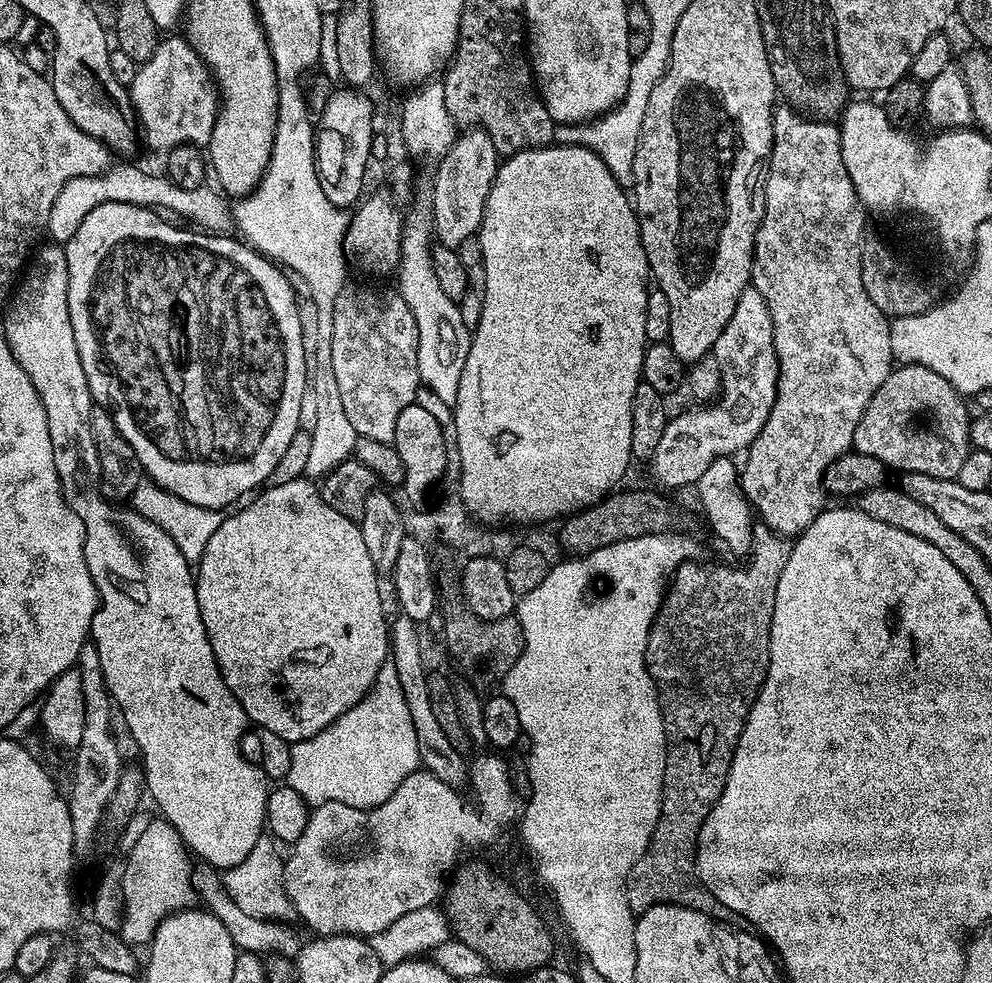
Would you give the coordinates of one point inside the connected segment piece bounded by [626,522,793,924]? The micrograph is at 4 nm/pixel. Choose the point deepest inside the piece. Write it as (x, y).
(708, 649)

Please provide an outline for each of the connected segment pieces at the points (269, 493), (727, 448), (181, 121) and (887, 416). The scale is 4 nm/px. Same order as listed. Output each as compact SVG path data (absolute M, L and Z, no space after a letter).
M301 478L282 486L265 487L252 499L247 501L249 504L245 508L237 507L233 516L225 515L222 526L218 526L218 530L214 530L214 535L210 537L210 542L206 542L206 550L194 572L198 610L202 614L202 622L206 626L206 634L210 638L210 646L214 650L222 678L238 698L245 717L251 723L253 720L257 729L270 730L270 734L278 734L278 738L294 745L299 740L314 738L314 734L326 730L326 726L333 724L339 716L346 714L346 710L350 710L363 696L367 696L376 681L378 670L390 656L390 620L389 617L384 617L384 600L380 597L381 577L374 562L370 560L370 550L366 550L366 538L362 536L359 523L338 514L334 506L326 506L319 487L311 479Z
M751 286L742 290L738 298L738 306L734 306L734 314L730 314L730 322L718 334L718 342L714 355L720 371L720 390L715 402L705 403L700 408L692 408L689 412L680 412L671 417L662 430L662 439L658 441L658 450L654 450L650 461L652 476L660 484L668 488L684 488L695 485L702 478L706 466L717 460L719 456L735 457L735 452L743 453L758 438L762 426L766 426L766 418L770 418L770 410L776 401L776 380L780 377L778 358L774 350L774 330L770 310L766 306L764 296Z
M183 35L161 39L145 64L136 69L130 99L137 121L144 123L144 136L152 148L179 148L181 144L207 145L216 125L218 89L204 59Z
M906 364L893 367L892 373L878 386L874 398L870 398L870 406L862 414L862 422L858 422L858 430L854 430L852 448L862 454L870 454L870 458L878 458L889 469L897 468L897 473L917 472L933 476L939 480L957 479L962 464L970 451L968 425L970 415L964 405L965 397L956 391L942 374L934 374L921 364Z

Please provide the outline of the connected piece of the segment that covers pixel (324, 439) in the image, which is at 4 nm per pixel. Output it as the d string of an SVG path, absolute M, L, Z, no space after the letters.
M323 346L314 356L314 371L310 376L310 412L312 408L312 441L310 454L306 457L304 476L308 478L323 478L333 472L343 460L349 459L356 451L356 431L349 421L349 416L342 406L341 393L338 391L337 379L334 376L334 366L331 362L331 350Z

